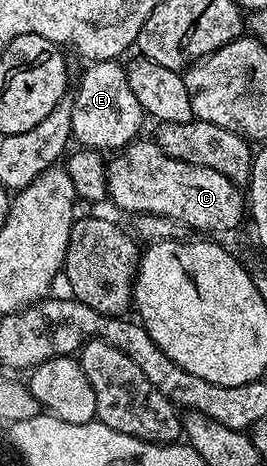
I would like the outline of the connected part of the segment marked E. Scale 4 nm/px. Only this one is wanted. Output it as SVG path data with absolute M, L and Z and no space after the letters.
M108 59L98 63L89 63L77 83L77 92L72 92L71 125L72 138L77 139L82 148L113 153L124 149L142 134L141 119L143 112L131 85L127 85L125 67L118 60Z

